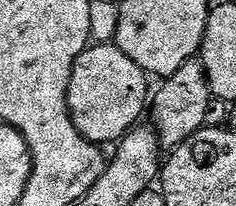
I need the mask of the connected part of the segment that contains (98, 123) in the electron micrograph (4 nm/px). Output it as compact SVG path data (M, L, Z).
M92 45L88 50L83 51L78 57L78 61L72 66L72 76L68 82L68 113L72 116L72 124L79 129L81 135L88 140L89 143L97 145L109 145L115 144L117 141L124 138L133 127L137 126L141 122L140 114L145 114L146 108L150 103L150 91L148 95L148 82L150 82L149 76L138 65L134 65L134 61L130 61L130 57L126 57L126 53L122 53L114 45Z

